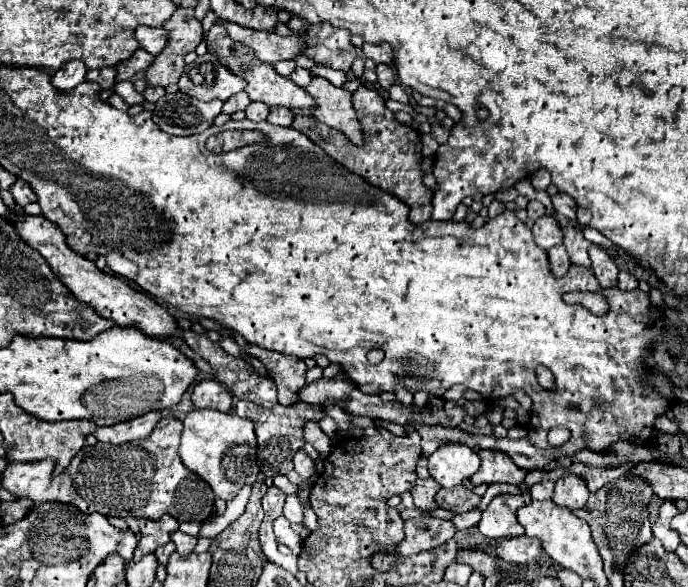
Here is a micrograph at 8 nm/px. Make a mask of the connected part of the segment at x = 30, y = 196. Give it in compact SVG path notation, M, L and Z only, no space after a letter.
M21 178L11 186L11 194L15 196L15 202L17 202L19 206L27 206L27 204L31 204L31 202L37 202L37 196L35 196L35 192L31 190L31 186L29 186L27 182L23 182Z

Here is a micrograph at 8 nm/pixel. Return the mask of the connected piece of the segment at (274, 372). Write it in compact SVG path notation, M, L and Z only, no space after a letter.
M245 346L243 352L257 358L277 384L279 404L291 406L299 400L299 390L305 386L305 362L299 358L285 358L283 354L273 354L271 350L261 350L259 346Z

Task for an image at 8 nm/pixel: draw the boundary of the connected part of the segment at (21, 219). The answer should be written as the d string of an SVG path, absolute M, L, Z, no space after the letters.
M15 216L13 224L17 226L17 232L21 234L21 238L25 238L25 242L29 242L29 246L33 246L47 260L51 270L75 294L75 298L79 298L81 302L89 304L97 314L101 314L107 320L113 320L115 324L135 326L141 332L145 332L147 336L151 336L151 338L177 336L179 326L163 306L153 302L147 294L137 292L131 286L127 286L127 282L123 278L105 274L91 260L75 254L67 246L63 232L53 222L49 222L43 216Z

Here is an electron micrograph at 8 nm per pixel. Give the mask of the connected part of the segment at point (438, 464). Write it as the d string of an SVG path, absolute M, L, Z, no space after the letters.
M443 444L429 456L429 474L441 488L453 488L479 470L479 454L465 444Z

